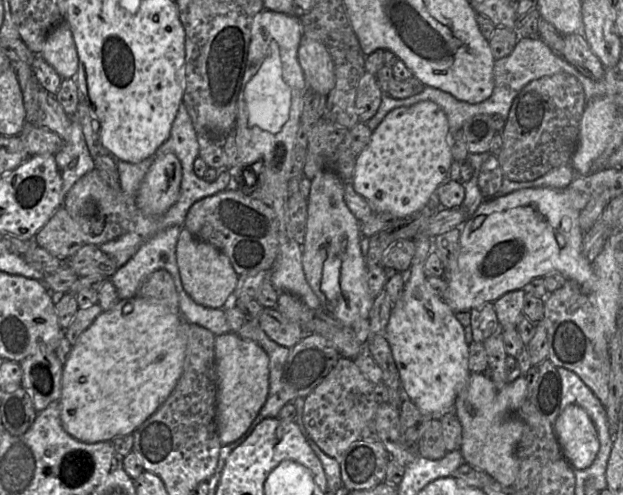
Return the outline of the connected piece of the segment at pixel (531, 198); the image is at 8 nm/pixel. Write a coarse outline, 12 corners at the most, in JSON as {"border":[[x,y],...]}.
{"border":[[524,188],[461,227],[454,313],[562,273],[588,293],[589,195]]}

